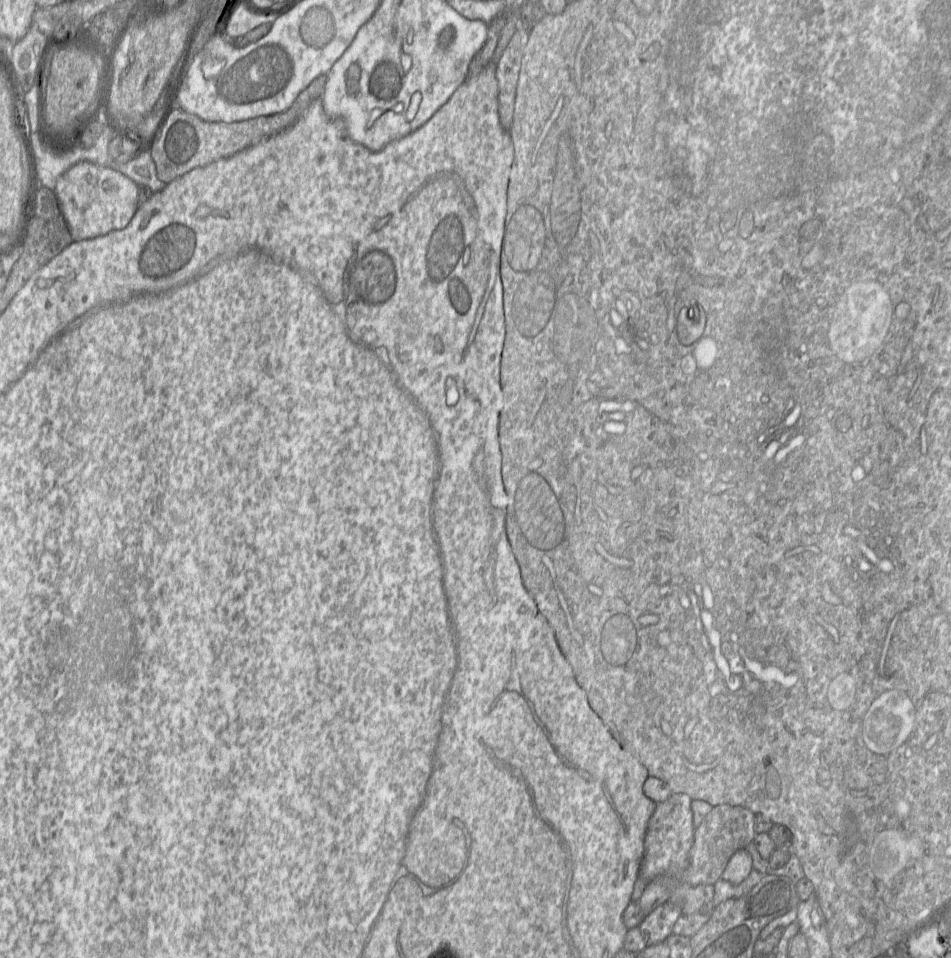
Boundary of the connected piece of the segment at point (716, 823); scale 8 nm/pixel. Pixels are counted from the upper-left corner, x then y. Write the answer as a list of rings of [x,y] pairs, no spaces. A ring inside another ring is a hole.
[[[721,804],[714,806],[695,829],[690,850],[690,864],[681,876],[681,882],[691,886],[714,885],[720,878],[735,852],[746,848],[756,836],[755,814],[742,806]]]

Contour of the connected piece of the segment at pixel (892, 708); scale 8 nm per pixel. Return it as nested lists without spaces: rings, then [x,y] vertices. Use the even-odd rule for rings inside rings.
[[[887,690],[871,704],[862,719],[862,738],[876,754],[888,754],[903,745],[915,726],[915,707],[909,696],[900,690]]]

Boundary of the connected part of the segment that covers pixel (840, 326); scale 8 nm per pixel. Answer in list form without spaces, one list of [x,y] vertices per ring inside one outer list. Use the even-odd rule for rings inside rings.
[[[878,280],[855,281],[843,292],[832,312],[828,331],[830,348],[846,364],[865,362],[881,347],[891,313],[890,296]]]

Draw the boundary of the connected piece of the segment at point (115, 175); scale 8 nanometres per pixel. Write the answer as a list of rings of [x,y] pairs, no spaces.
[[[81,161],[57,180],[54,192],[73,241],[95,238],[125,228],[139,207],[139,187],[118,170]]]

